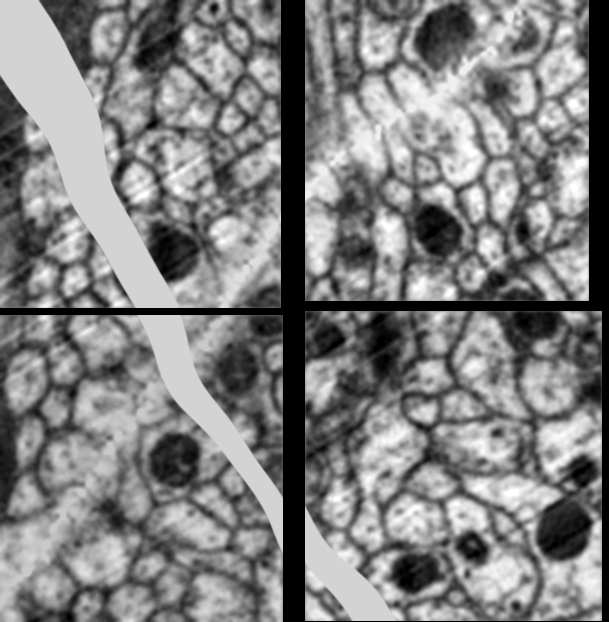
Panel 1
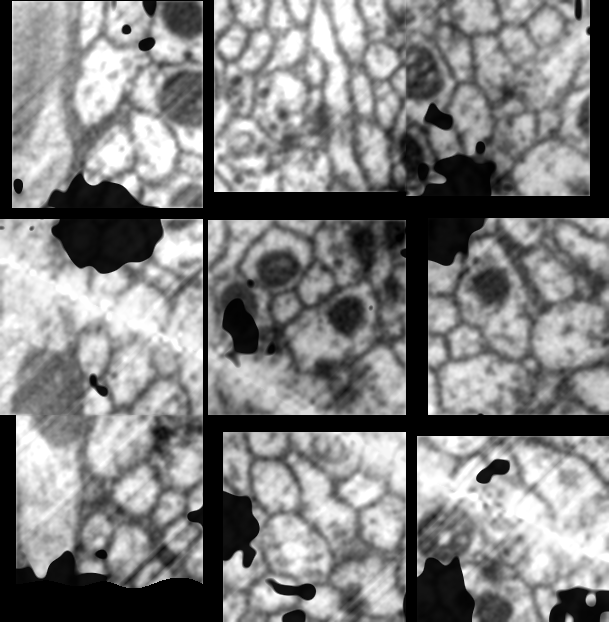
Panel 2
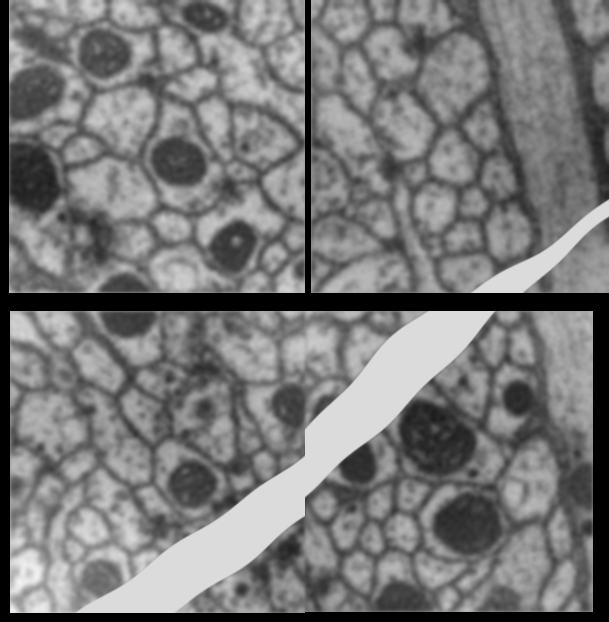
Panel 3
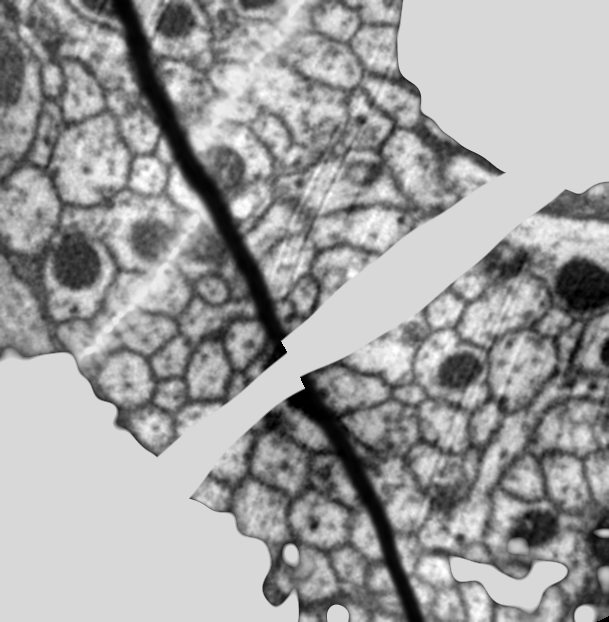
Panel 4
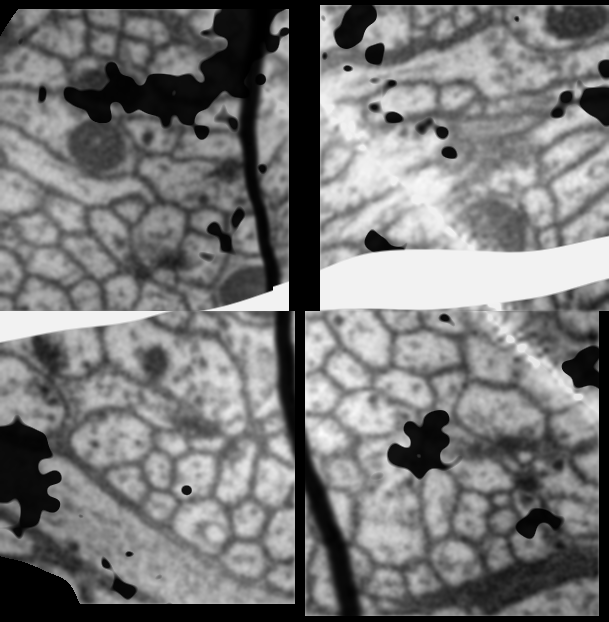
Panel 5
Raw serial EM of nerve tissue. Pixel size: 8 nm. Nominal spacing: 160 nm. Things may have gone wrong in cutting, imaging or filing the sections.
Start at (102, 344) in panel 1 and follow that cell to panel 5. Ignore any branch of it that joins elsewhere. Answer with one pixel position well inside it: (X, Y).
(196, 473)

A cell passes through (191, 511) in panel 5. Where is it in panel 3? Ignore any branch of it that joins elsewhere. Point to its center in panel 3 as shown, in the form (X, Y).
(509, 231)

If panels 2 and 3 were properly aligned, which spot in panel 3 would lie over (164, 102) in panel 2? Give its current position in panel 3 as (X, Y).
(467, 435)

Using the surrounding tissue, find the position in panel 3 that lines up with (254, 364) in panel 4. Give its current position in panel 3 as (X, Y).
(392, 211)

